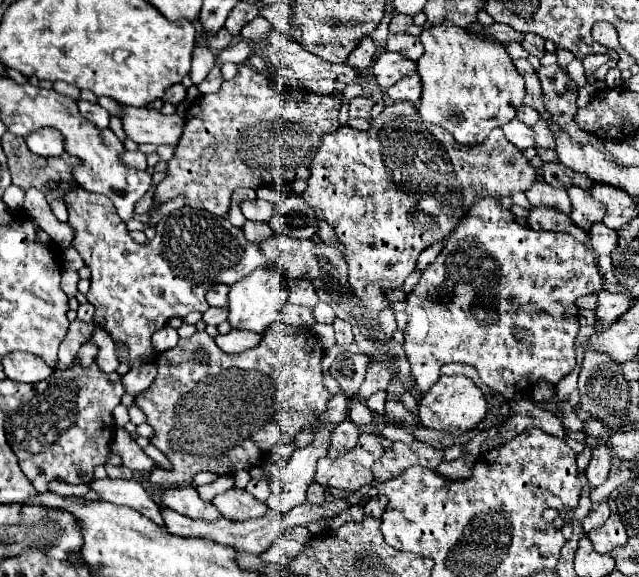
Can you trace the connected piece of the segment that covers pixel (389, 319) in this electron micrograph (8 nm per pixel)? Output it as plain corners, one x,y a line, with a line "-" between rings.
385,310
379,314
380,332
389,334
389,338
392,337
393,332
397,329
397,323
394,317
394,313
391,310

